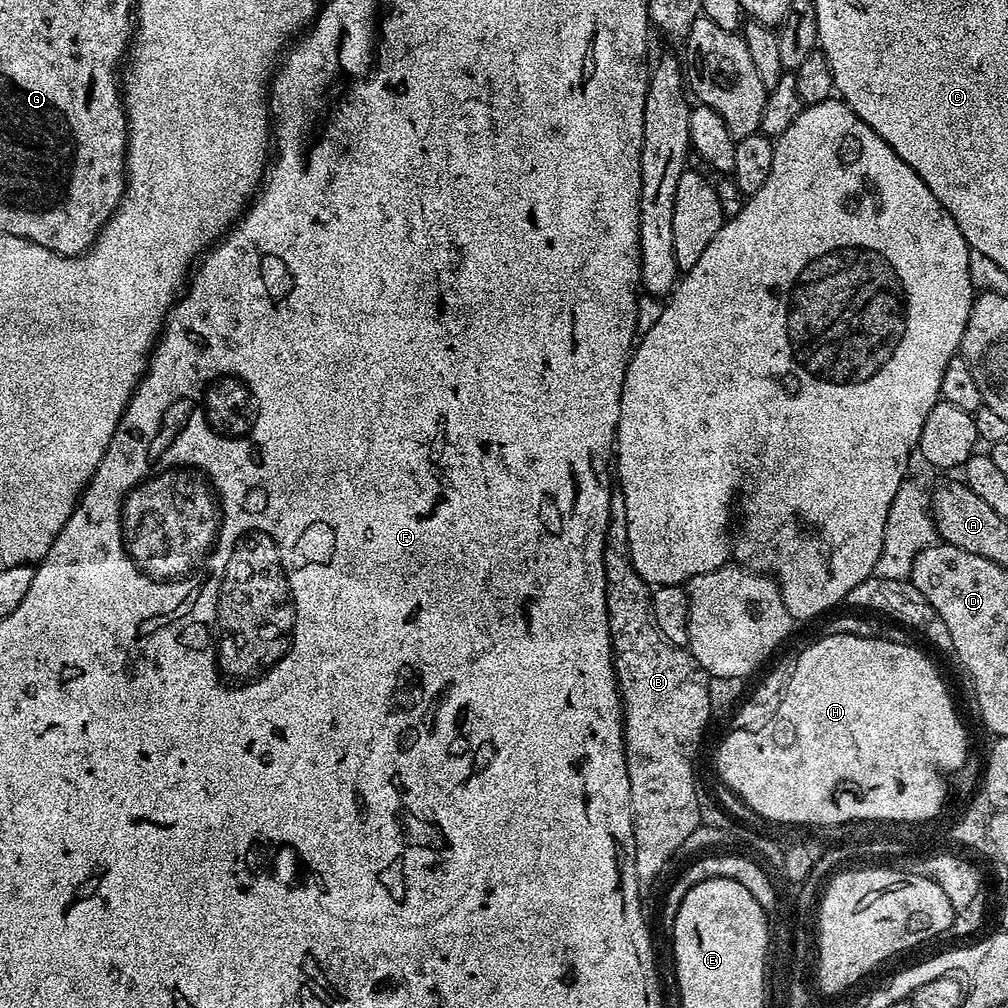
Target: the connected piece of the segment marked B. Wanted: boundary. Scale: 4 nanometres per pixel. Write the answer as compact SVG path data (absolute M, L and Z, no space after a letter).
M616 494L612 498L612 521L608 523L608 541L604 547L604 569L606 570L606 606L608 607L608 625L612 639L612 659L616 666L616 682L620 685L620 698L624 709L624 753L626 754L626 774L630 778L630 806L632 807L632 825L634 826L634 842L636 843L636 873L641 885L648 886L656 880L656 875L668 864L668 859L679 853L681 846L691 841L696 835L696 829L701 827L699 816L699 798L701 793L696 790L696 772L692 767L696 764L696 751L704 740L704 731L708 728L708 719L714 715L710 702L710 690L707 672L700 667L700 663L692 657L687 648L679 648L666 642L664 635L652 617L652 588L634 570L632 559L628 553L628 535L626 534L626 506L624 497Z

